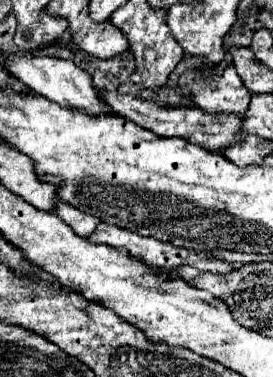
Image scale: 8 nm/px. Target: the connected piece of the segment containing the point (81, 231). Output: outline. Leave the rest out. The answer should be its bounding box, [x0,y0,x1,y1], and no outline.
[55,203,101,239]

